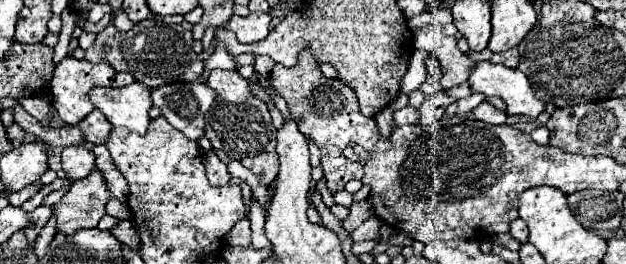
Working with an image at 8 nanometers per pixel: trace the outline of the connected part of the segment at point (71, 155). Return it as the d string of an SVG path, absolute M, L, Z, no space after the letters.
M67 146L61 154L61 164L67 178L81 180L93 172L95 154L83 146Z

